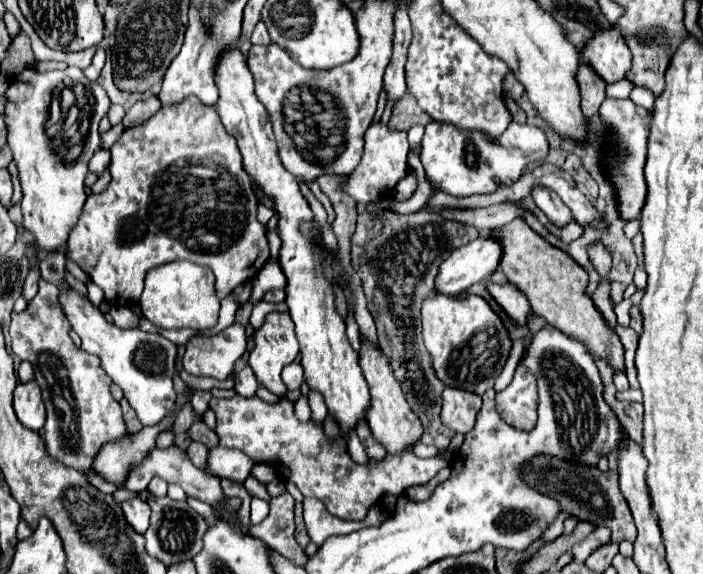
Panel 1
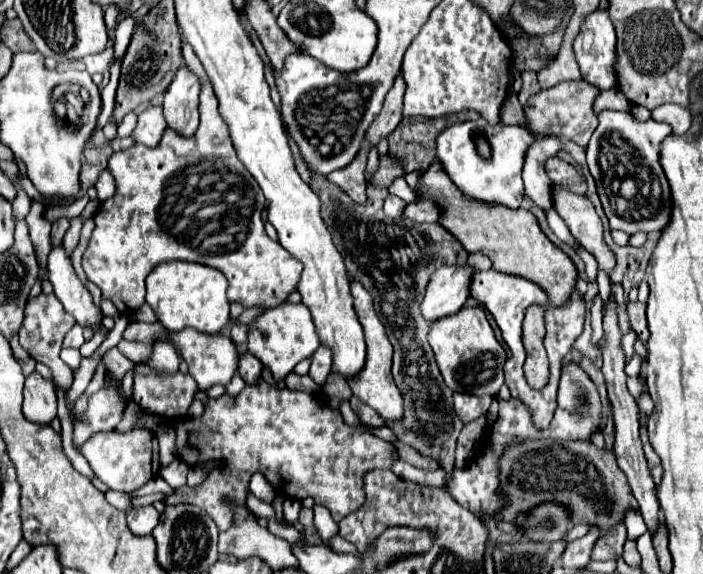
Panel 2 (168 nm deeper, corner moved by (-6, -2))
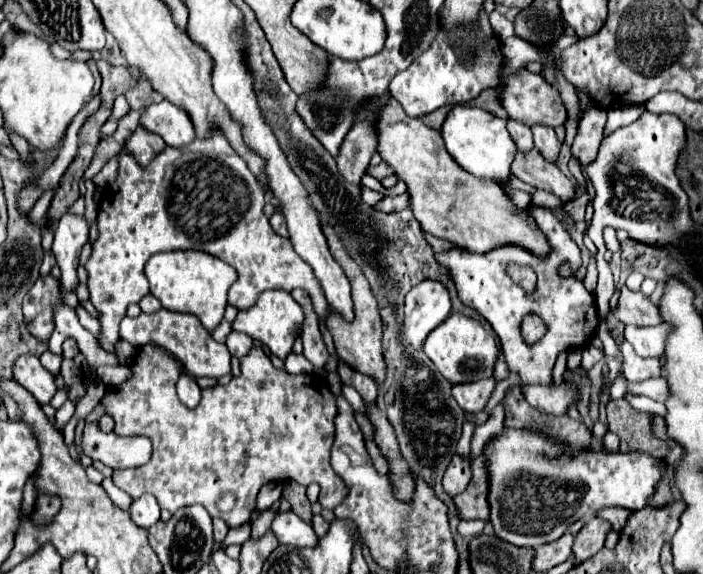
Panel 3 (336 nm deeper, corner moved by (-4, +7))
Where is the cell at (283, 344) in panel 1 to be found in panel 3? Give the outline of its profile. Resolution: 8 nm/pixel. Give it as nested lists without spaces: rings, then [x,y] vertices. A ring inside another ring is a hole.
[[[264,292],[264,296],[260,296],[260,304],[254,304],[252,308],[238,312],[232,328],[236,332],[248,334],[252,340],[262,342],[264,346],[268,346],[270,354],[278,356],[280,360],[286,360],[286,356],[292,352],[294,340],[302,334],[302,324],[304,324],[304,310],[290,296],[290,292]]]

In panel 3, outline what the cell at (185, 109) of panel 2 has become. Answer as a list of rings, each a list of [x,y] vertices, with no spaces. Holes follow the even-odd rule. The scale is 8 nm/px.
[[[168,100],[150,104],[140,116],[140,126],[160,134],[164,142],[172,146],[184,146],[194,140],[194,124],[188,112]]]

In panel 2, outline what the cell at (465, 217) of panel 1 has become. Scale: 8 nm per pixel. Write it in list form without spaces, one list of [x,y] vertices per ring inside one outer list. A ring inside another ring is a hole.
[[[414,201],[414,203],[408,203],[404,207],[404,213],[402,217],[406,219],[412,219],[412,221],[418,221],[418,223],[438,223],[438,217],[440,217],[440,211],[436,207],[434,201]]]

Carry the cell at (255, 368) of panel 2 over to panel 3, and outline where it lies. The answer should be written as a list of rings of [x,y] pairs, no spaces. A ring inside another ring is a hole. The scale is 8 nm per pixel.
[[[232,332],[228,336],[228,340],[226,340],[226,346],[228,346],[228,350],[230,350],[232,356],[244,358],[250,352],[250,348],[252,348],[252,338],[250,336],[244,336],[240,332]]]

